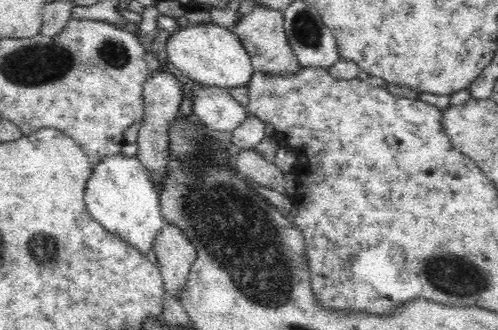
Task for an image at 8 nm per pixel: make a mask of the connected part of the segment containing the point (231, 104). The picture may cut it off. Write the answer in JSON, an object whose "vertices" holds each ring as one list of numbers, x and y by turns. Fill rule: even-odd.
{"vertices":[[201,84,193,90,193,113,208,130,231,132,237,130,250,113,232,97,230,89]]}

